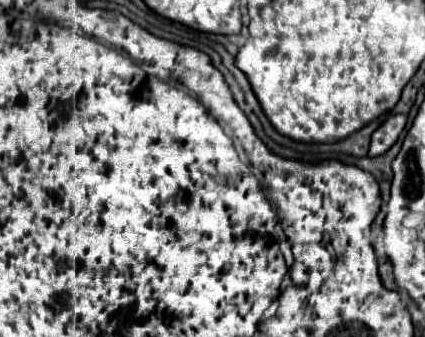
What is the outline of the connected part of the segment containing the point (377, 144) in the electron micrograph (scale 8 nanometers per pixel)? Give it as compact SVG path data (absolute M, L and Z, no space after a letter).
M393 113L389 115L381 127L373 133L371 137L371 147L369 147L369 157L377 157L381 153L385 153L399 137L399 133L403 131L407 123L407 115L405 113Z

